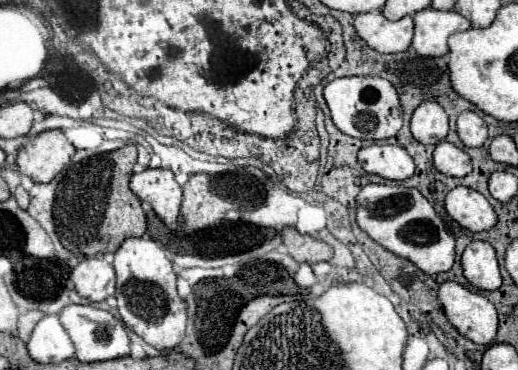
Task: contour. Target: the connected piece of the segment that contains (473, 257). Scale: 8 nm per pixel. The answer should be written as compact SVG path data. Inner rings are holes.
M472 241L462 253L464 277L478 289L500 289L502 277L496 251L488 241Z

